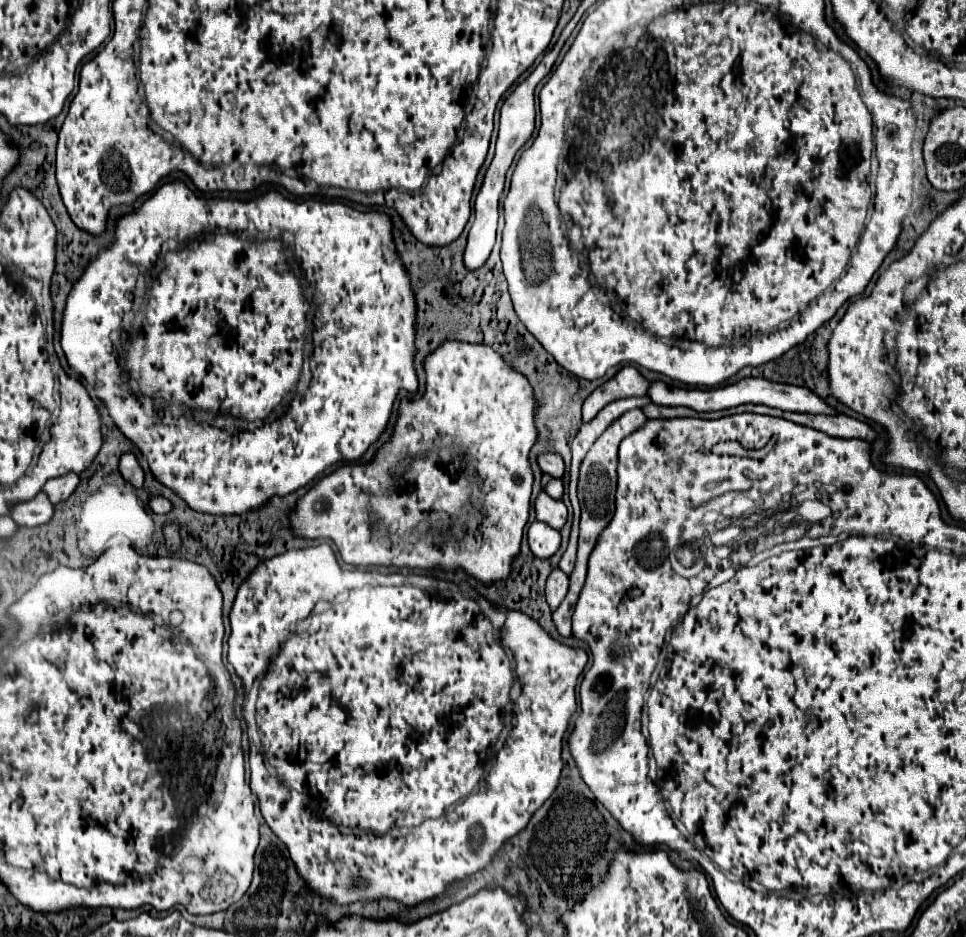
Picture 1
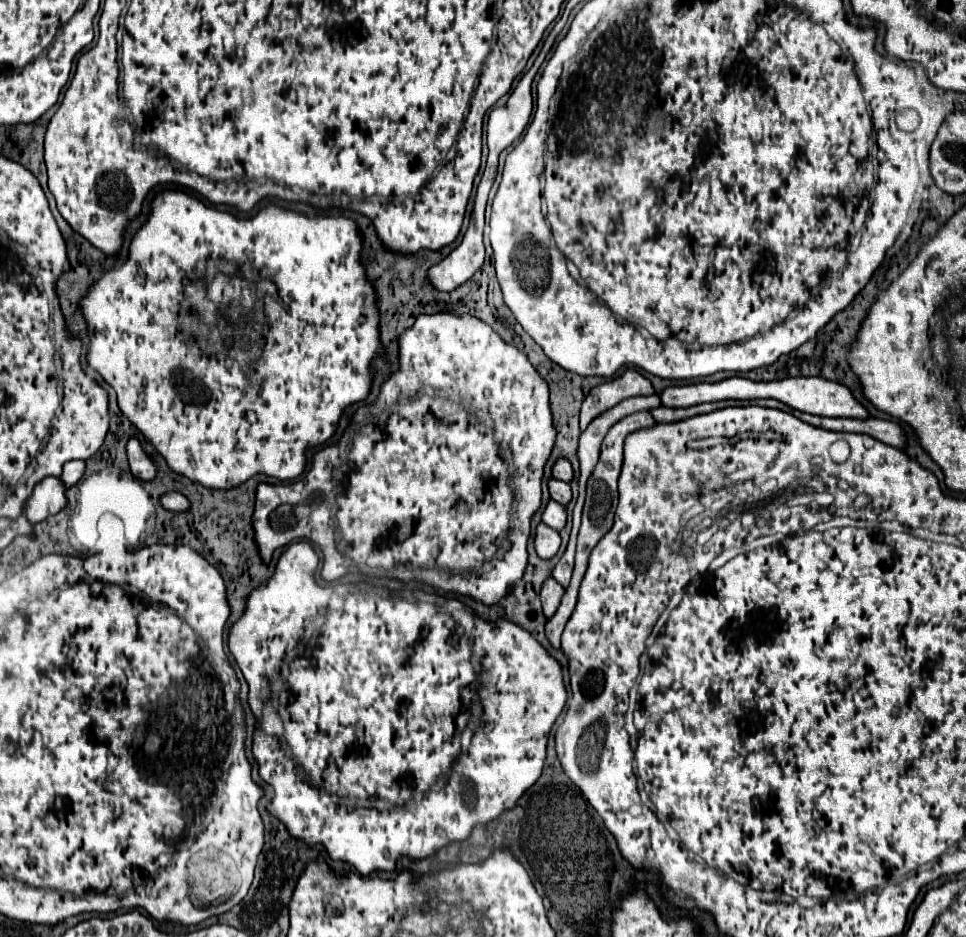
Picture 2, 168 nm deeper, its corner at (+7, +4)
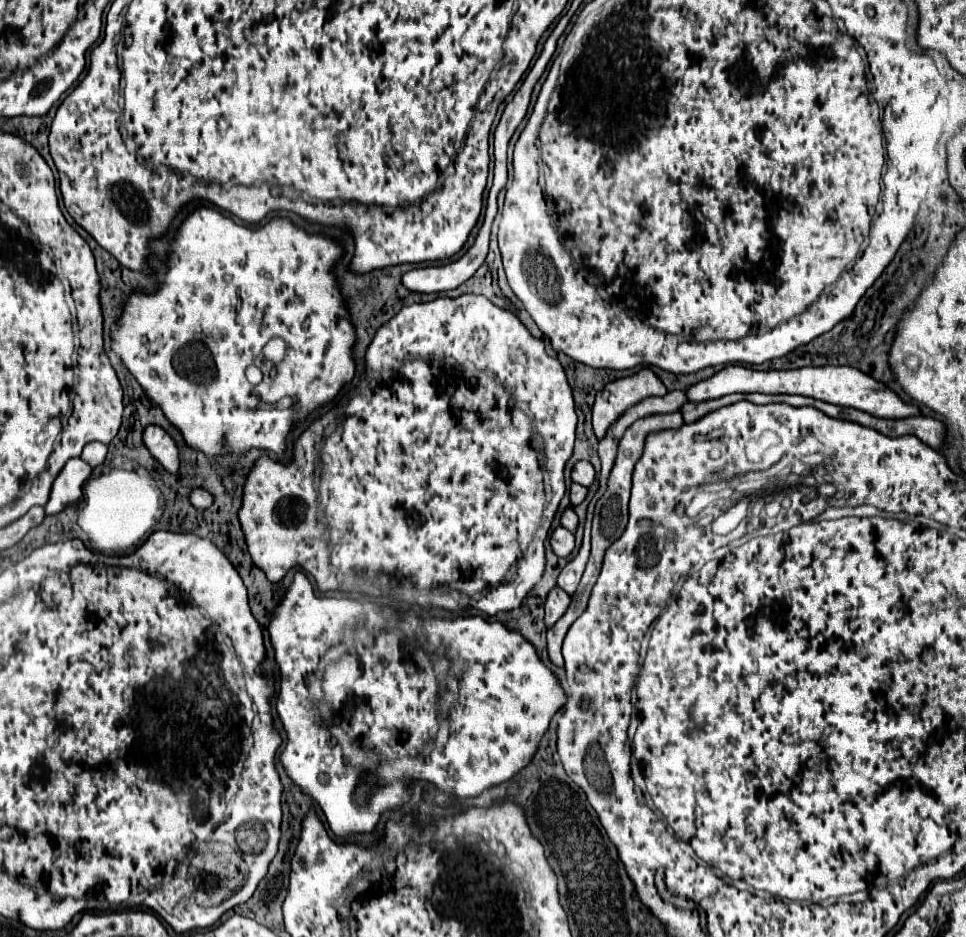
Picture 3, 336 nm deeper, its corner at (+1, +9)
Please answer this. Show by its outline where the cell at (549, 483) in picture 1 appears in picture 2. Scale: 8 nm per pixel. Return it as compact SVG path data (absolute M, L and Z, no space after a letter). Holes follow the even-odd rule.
M549 480L549 492L551 492L551 498L555 500L555 502L559 502L559 504L563 504L563 506L567 506L569 504L569 500L571 500L571 486L569 484L565 484L565 482L561 482L561 480Z

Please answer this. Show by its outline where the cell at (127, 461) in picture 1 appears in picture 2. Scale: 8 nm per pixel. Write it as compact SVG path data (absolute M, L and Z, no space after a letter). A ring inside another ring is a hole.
M131 438L127 444L127 456L129 456L129 466L133 476L139 480L153 480L157 474L157 464L155 460L141 448L141 442L137 438Z

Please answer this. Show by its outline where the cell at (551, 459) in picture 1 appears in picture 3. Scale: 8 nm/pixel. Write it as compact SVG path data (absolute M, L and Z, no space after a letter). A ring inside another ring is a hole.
M577 461L577 463L573 465L571 479L573 479L575 483L579 483L579 485L589 487L589 485L593 483L593 479L595 479L595 469L593 469L593 465L587 463L587 461Z

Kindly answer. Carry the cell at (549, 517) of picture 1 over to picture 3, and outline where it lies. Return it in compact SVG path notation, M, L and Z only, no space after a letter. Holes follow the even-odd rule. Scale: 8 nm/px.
M567 507L565 511L563 511L563 515L561 515L561 525L565 527L565 529L569 529L571 533L575 533L575 529L577 529L577 515L575 515L575 511L573 511L573 507Z

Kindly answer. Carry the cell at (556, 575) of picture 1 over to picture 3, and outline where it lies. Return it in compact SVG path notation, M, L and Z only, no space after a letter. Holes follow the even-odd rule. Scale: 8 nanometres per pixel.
M553 587L549 591L547 601L545 601L545 623L547 623L547 627L557 623L557 619L567 611L569 603L571 603L571 597L567 593L563 593L563 589Z

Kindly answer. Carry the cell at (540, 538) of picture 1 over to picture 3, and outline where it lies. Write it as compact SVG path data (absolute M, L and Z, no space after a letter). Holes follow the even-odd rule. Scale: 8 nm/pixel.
M557 527L553 531L549 543L551 543L551 549L553 549L553 553L557 557L567 557L573 551L573 547L575 547L575 537L573 537L571 531L567 531L563 527Z

